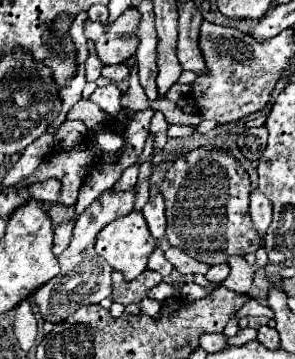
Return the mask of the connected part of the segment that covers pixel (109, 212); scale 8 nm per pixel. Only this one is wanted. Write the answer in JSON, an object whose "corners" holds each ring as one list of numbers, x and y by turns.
{"corners":[[131,187,129,191,113,191,113,189,109,189,109,191,103,191,79,215,79,219,75,221,71,245,57,257,61,273,57,277,53,277,51,281,47,281,45,285,41,285,33,295,45,321,51,321,51,323,65,321,71,313,75,313,79,309,79,305,83,305,83,303,101,303,105,297,111,295,111,265,107,265,107,261,95,253,93,245,95,245,97,233,107,223,111,223,117,217,123,217,123,215,133,211,135,197,137,197,135,187]]}

